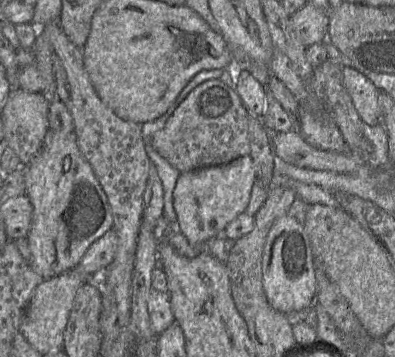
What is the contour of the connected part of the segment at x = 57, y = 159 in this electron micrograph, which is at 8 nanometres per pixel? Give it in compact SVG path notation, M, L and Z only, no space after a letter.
M48 129L40 151L25 166L25 195L33 207L31 227L26 236L31 252L28 262L43 280L75 268L89 246L112 229L113 219L107 197L90 164L79 150L74 131L61 132Z

